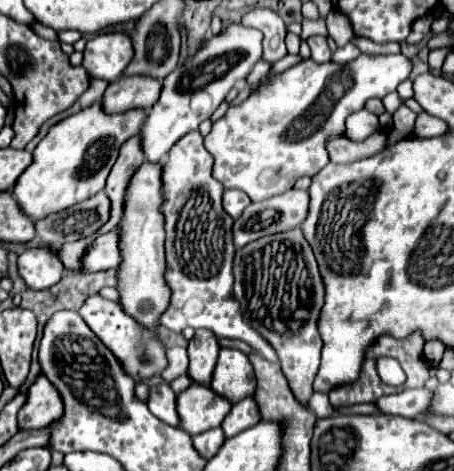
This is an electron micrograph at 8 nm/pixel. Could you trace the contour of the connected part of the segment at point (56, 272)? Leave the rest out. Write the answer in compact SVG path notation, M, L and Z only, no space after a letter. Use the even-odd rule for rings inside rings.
M25 250L17 258L17 272L33 290L45 290L57 284L65 272L63 264L53 256L55 250Z

